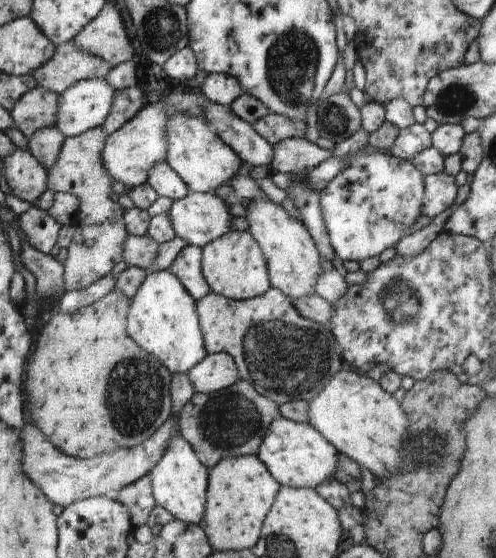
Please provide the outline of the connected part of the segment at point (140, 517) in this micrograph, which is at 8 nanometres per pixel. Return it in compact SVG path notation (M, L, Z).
M146 475L133 485L126 486L115 495L115 499L129 509L133 530L137 525L145 525L151 510L156 506L152 493L151 475Z

